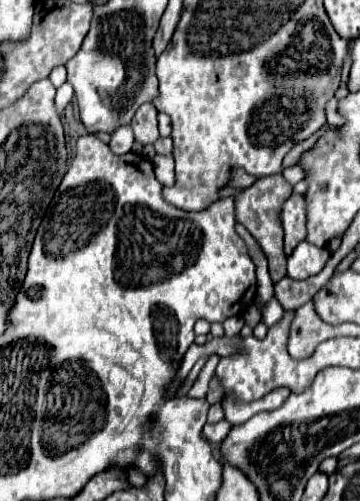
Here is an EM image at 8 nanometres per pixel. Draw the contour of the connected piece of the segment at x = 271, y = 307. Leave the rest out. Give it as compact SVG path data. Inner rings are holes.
M273 296L267 304L261 306L259 312L261 312L261 316L263 316L263 322L265 322L267 326L273 326L273 324L277 322L277 318L283 316L283 306L281 306L279 300Z

